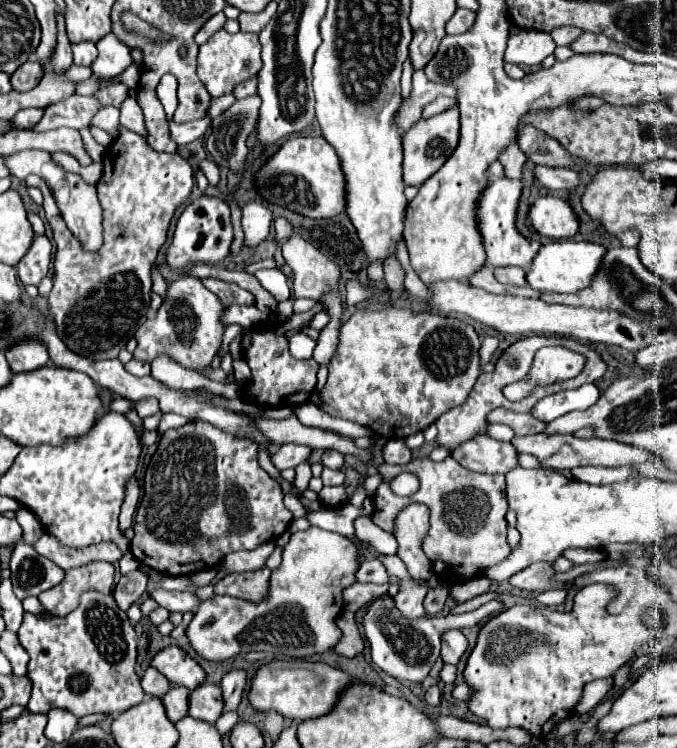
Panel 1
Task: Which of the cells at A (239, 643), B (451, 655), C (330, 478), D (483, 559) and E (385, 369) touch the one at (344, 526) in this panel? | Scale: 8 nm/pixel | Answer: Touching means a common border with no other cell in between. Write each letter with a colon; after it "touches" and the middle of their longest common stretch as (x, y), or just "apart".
A: touches (332, 531)
B: apart
C: apart
D: touches (373, 506)
E: apart

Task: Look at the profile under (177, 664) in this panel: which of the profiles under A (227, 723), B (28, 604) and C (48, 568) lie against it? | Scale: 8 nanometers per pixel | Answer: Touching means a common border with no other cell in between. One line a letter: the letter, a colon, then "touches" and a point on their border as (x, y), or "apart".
A: apart
B: apart
C: apart

